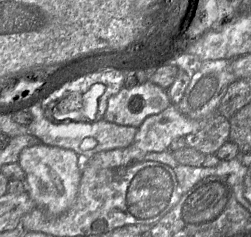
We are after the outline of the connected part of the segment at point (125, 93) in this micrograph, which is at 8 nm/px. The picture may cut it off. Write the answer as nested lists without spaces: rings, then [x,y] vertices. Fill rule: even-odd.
[[[147,80],[132,88],[123,87],[111,96],[103,119],[138,128],[148,116],[158,114],[170,105],[167,90]]]

